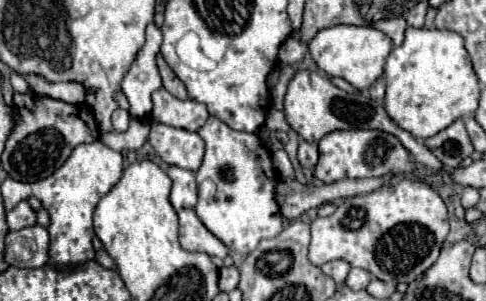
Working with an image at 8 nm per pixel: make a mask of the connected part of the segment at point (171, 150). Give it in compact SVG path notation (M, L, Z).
M151 125L149 143L163 163L197 171L203 161L203 139L187 129L169 125Z

